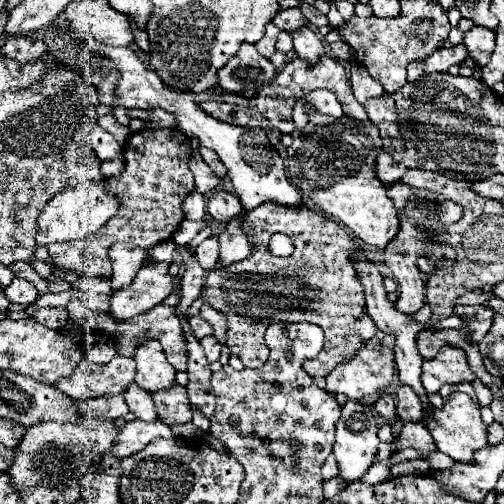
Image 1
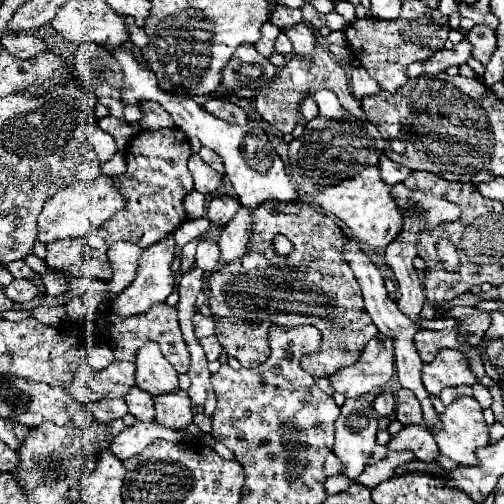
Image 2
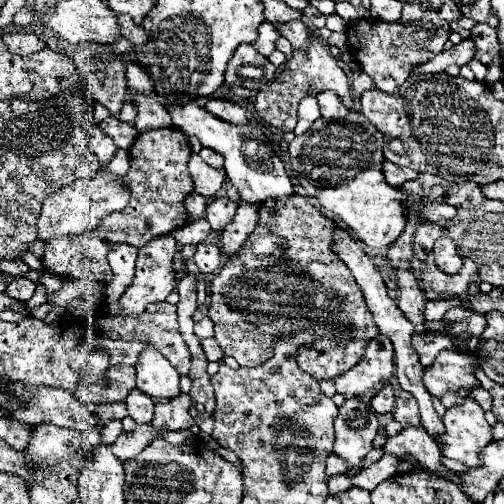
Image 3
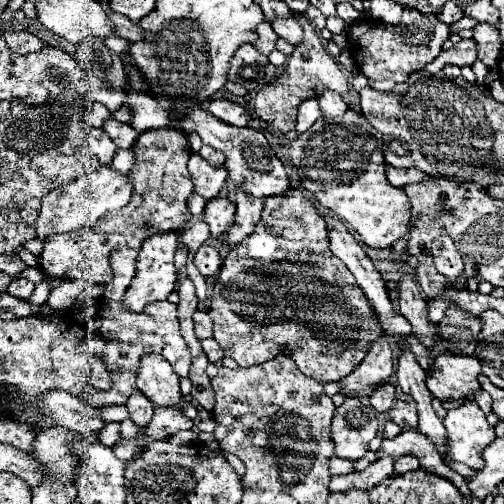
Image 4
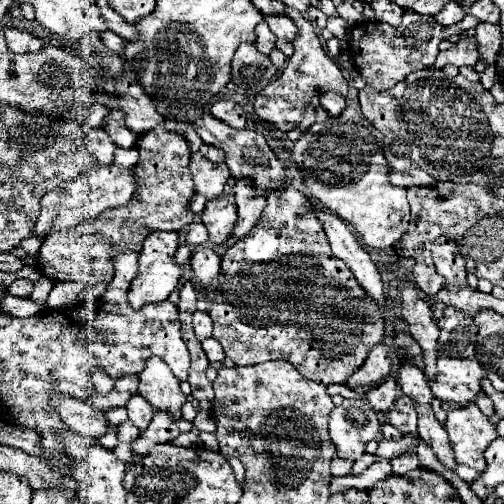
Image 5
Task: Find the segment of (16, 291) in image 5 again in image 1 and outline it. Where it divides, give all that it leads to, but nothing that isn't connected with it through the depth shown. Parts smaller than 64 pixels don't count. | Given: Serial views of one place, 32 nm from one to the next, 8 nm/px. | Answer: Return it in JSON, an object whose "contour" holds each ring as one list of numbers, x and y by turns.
{"contour":[[14,278,8,288,4,288,4,294,14,304,34,304,38,298,38,290,32,282,24,278]]}

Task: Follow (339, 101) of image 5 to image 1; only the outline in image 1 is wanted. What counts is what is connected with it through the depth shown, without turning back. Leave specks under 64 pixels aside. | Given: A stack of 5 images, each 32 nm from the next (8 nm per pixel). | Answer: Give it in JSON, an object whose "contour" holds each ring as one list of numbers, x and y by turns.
{"contour":[[314,90,306,96,308,102,314,104,314,108,326,116,334,116,334,118,342,118,344,110,338,102,338,98,330,92,330,90]]}

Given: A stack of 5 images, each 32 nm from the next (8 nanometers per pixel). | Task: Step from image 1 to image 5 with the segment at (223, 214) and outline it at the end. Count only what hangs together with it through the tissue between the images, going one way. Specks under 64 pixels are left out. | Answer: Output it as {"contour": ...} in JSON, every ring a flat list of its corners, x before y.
{"contour":[[218,196,206,202,202,212,202,224,208,230,208,240,216,246,226,244,232,236,232,228,236,224,236,204,226,196]]}

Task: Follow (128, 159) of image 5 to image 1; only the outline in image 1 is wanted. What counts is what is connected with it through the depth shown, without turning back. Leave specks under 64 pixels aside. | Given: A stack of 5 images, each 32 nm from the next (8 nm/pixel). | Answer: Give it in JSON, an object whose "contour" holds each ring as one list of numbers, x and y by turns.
{"contour":[[119,153,114,159,102,162,100,171,104,178,110,178,120,174,124,170,124,157]]}

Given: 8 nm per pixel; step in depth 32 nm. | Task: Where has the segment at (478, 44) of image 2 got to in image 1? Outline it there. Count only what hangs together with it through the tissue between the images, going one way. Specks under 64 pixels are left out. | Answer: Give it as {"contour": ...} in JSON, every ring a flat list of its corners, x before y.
{"contour":[[474,26,470,32,464,34,464,44,468,46,470,56,480,64,486,66,492,52,494,52,494,30,484,26]]}

